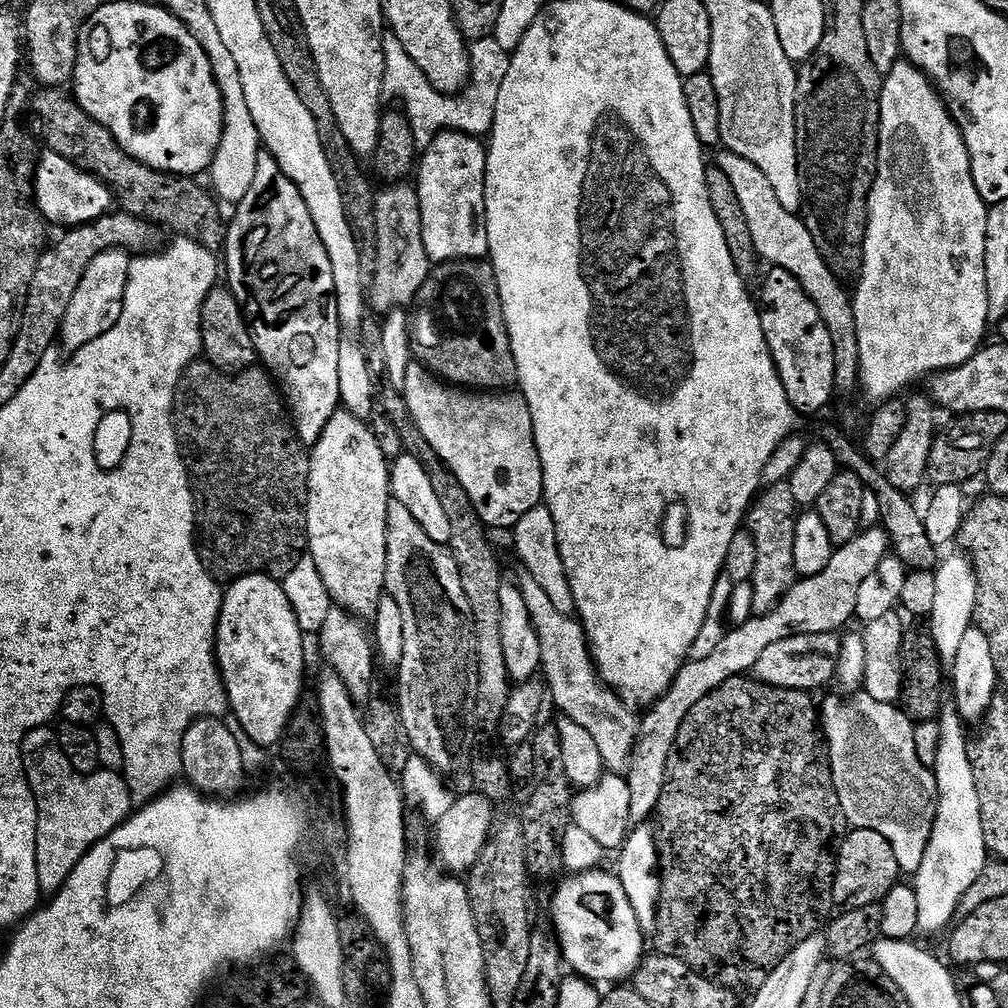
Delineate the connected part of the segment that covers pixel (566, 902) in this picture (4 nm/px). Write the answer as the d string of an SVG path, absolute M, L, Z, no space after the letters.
M604 871L572 874L567 877L569 880L561 879L555 885L551 927L560 945L560 955L575 975L584 976L593 982L624 982L635 973L644 959L646 938L630 906L630 900L626 898L626 890L622 890L619 875L612 873L611 876Z

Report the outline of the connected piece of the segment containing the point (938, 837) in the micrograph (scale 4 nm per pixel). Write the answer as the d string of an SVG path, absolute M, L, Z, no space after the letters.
M948 706L939 713L939 724L940 741L936 744L936 764L934 763L936 821L932 827L930 842L926 846L926 856L922 858L922 866L914 873L921 933L940 932L957 919L960 899L964 897L966 890L970 890L970 886L974 886L984 865L990 860L984 841L982 806L978 806L978 786L974 782L970 736L964 733L965 721L961 720L955 707Z

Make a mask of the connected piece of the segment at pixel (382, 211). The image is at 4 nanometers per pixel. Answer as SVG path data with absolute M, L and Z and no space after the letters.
M401 182L381 187L375 193L376 201L376 269L370 273L370 291L366 300L376 312L387 314L393 309L407 309L422 290L430 271L430 261L426 254L426 246L422 242L422 214L420 199L411 183Z

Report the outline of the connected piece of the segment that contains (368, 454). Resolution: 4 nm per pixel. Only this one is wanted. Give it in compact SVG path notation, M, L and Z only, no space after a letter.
M337 410L334 418L330 418L330 422L326 422L326 430L322 430L318 442L311 445L308 465L310 466L310 474L308 475L308 494L304 509L304 523L308 533L307 555L311 556L314 566L318 568L318 574L322 576L322 582L326 584L326 590L330 594L333 605L343 608L346 612L351 612L357 618L375 617L380 605L380 598L386 592L384 586L384 579L386 578L386 510L390 499L390 462L383 456L378 442L375 441L375 434L361 417Z

